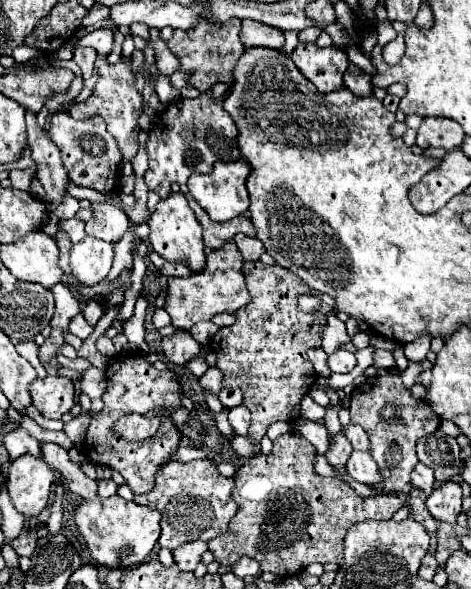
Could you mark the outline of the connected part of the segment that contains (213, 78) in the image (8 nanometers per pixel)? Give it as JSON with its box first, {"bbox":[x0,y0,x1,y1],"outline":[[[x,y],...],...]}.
{"bbox":[167,20,245,92],"outline":[[[199,20],[197,28],[193,30],[175,30],[173,38],[167,44],[171,52],[175,52],[175,56],[181,60],[181,70],[193,72],[189,78],[189,84],[203,92],[217,82],[223,82],[223,84],[233,82],[235,64],[245,50],[239,40],[239,32],[241,32],[239,20],[231,20],[225,24],[211,24],[207,20]]]}

